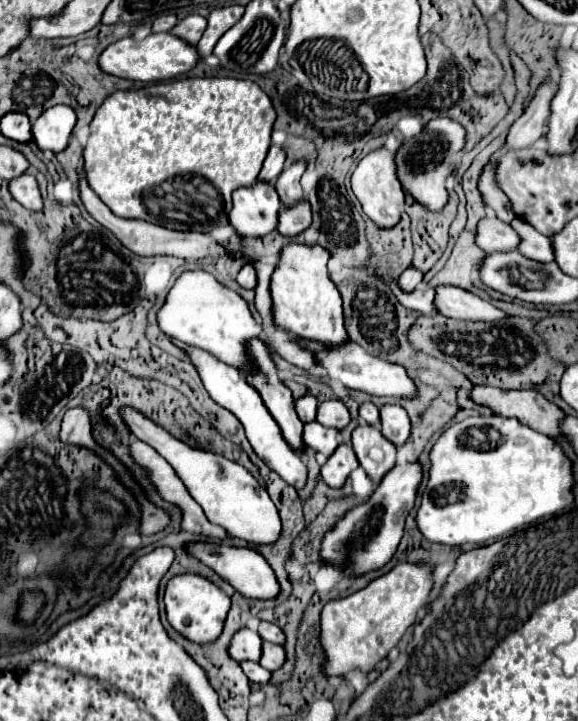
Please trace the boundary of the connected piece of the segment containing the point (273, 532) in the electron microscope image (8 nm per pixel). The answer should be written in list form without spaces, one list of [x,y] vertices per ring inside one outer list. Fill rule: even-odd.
[[[119,407],[123,423],[129,431],[141,439],[143,443],[151,445],[165,461],[175,469],[179,479],[185,483],[191,497],[201,505],[207,519],[211,523],[221,525],[229,535],[239,537],[247,543],[275,543],[281,533],[281,521],[277,515],[277,507],[273,505],[265,487],[239,463],[225,459],[223,455],[215,455],[209,451],[199,451],[189,447],[187,443],[175,439],[167,429],[145,417],[143,413],[135,411],[133,407]]]

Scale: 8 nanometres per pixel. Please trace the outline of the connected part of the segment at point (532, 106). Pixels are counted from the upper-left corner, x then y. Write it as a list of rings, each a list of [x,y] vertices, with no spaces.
[[[549,77],[539,85],[533,99],[525,107],[523,115],[511,125],[507,135],[507,149],[531,147],[545,133],[545,121],[549,117],[549,103],[555,95],[555,79]]]

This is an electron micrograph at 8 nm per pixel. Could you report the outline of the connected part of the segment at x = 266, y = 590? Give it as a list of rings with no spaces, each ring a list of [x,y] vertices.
[[[187,543],[187,549],[201,563],[209,565],[215,573],[219,573],[227,583],[231,583],[241,595],[255,599],[273,599],[279,593],[279,583],[275,579],[273,569],[265,561],[265,557],[253,547],[233,547],[233,545],[217,545],[217,543]]]

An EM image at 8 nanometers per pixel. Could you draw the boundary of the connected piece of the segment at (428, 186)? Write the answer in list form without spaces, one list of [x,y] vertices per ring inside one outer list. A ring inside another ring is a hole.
[[[437,117],[431,119],[423,135],[419,139],[403,141],[395,153],[395,165],[397,165],[397,177],[403,185],[403,189],[427,211],[439,213],[449,203],[449,187],[447,177],[457,171],[457,161],[453,155],[461,153],[465,147],[465,127],[449,117]]]

